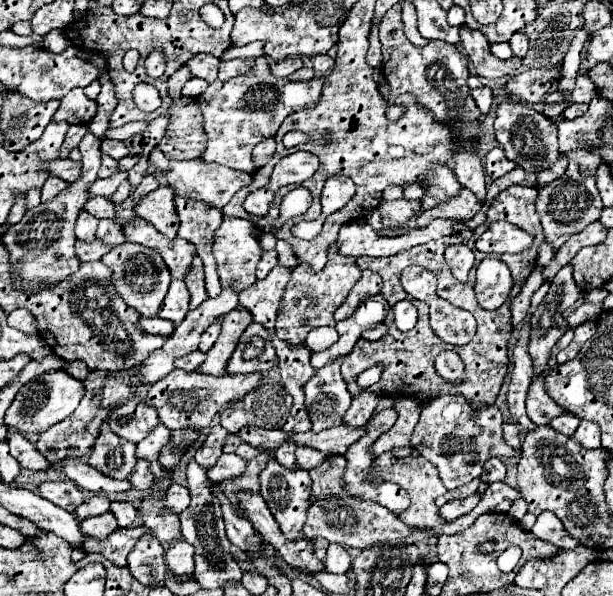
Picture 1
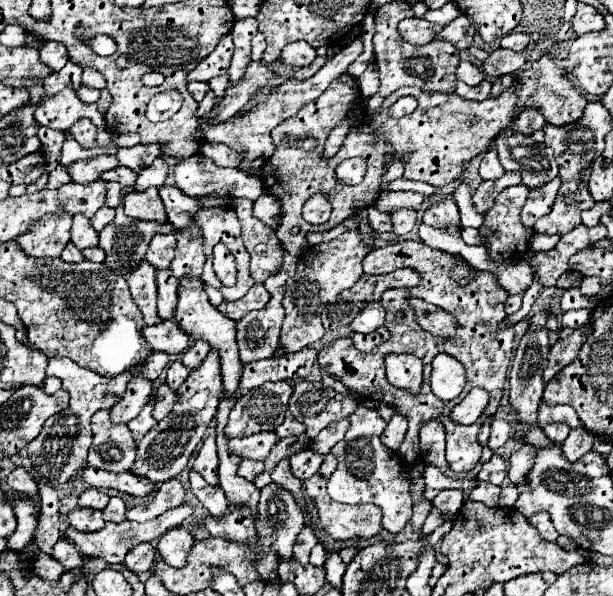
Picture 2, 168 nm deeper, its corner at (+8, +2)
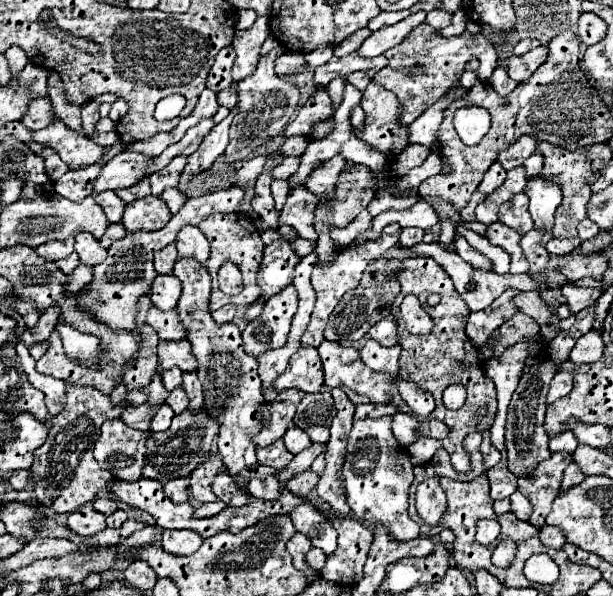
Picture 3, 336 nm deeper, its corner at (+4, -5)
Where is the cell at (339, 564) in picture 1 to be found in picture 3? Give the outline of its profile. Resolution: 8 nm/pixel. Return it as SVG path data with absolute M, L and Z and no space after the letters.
M310 549L308 555L306 555L306 563L314 569L314 571L320 571L324 567L324 561L326 561L326 555L320 551L320 549Z

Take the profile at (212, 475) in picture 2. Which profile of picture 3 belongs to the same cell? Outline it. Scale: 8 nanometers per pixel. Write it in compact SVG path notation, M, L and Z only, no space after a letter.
M218 473L214 477L212 491L230 507L244 507L252 501L252 497L246 491L240 491L240 487L236 487L236 481L228 473Z

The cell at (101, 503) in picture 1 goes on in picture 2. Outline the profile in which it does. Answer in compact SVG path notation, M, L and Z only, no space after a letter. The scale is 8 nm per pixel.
M88 488L78 496L78 508L94 508L94 510L104 510L108 504L110 496L102 490Z

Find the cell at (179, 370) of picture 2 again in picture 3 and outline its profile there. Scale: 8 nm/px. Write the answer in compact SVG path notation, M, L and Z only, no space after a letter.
M178 387L178 389L170 391L170 395L168 395L166 403L172 407L172 411L174 411L176 415L180 415L180 413L188 407L188 397L186 397L184 389L182 389L182 387Z

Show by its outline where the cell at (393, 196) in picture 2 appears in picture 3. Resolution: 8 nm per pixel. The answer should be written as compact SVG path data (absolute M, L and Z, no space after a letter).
M420 201L420 203L416 203L416 207L406 209L406 211L384 211L372 219L372 227L364 235L358 235L350 243L350 247L366 243L368 239L378 239L382 235L382 229L388 223L400 223L400 227L418 227L418 229L428 231L438 223L438 215L434 213L432 205L426 201Z

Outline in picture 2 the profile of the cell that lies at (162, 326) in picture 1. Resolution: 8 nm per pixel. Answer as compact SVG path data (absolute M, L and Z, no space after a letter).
M162 320L160 324L144 326L142 334L144 334L146 342L158 352L178 354L188 346L188 336L184 336L184 332L180 332L180 328L174 320Z

